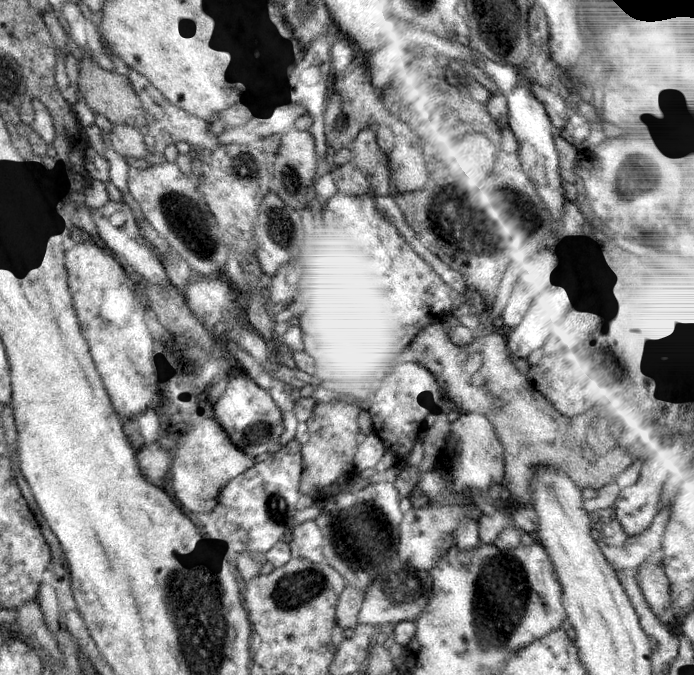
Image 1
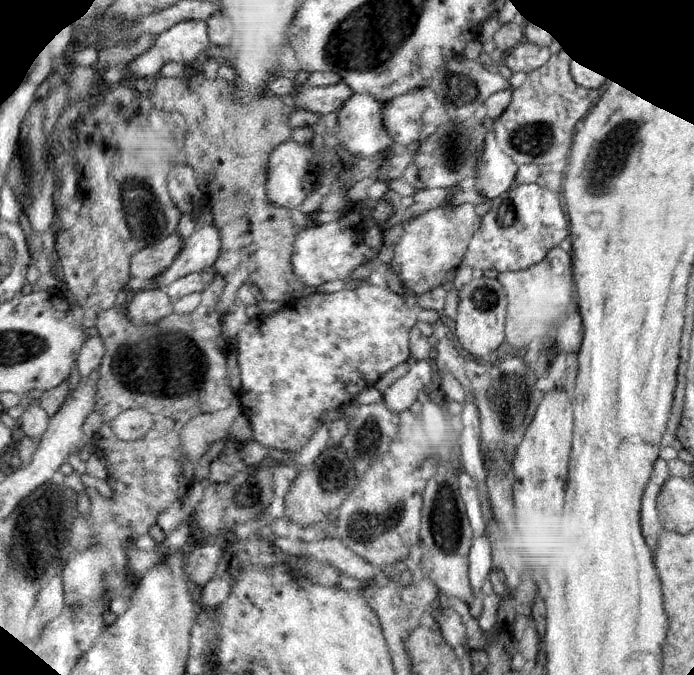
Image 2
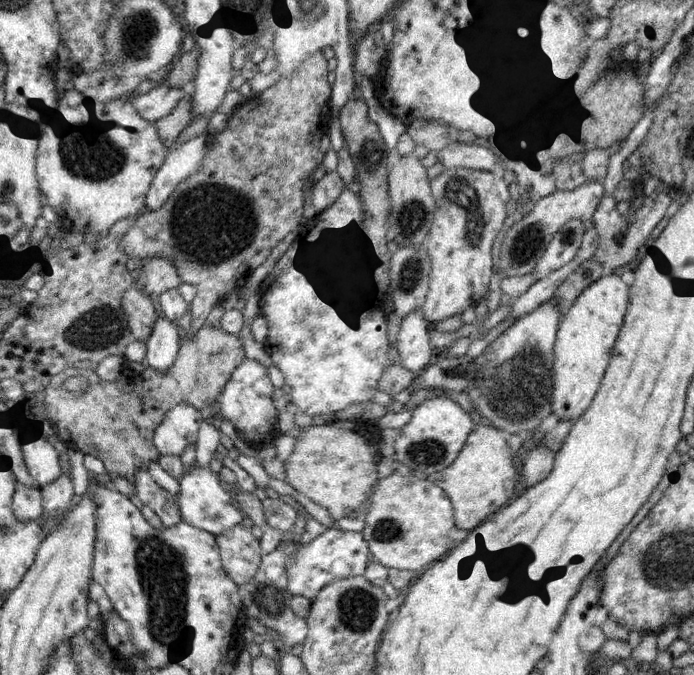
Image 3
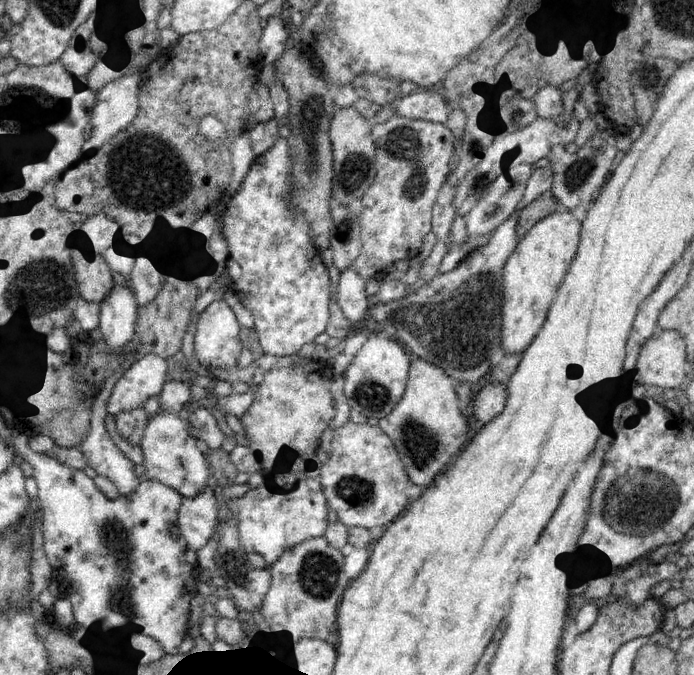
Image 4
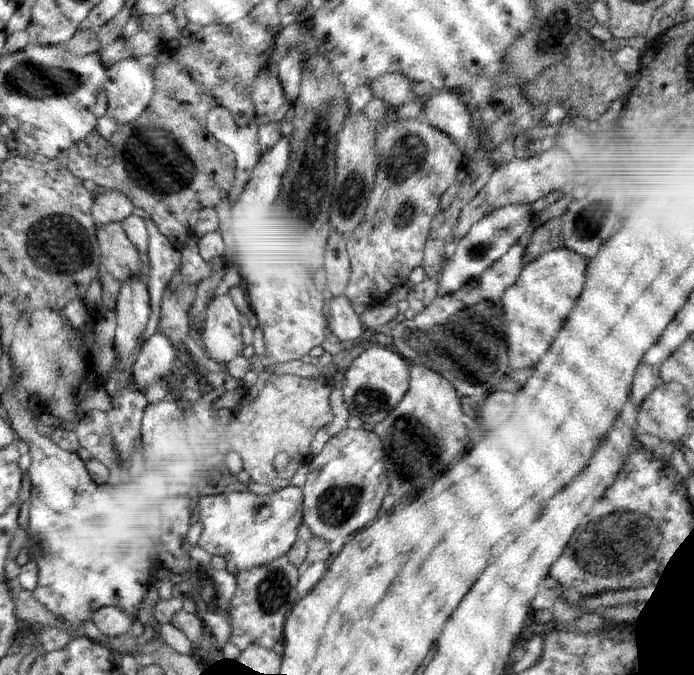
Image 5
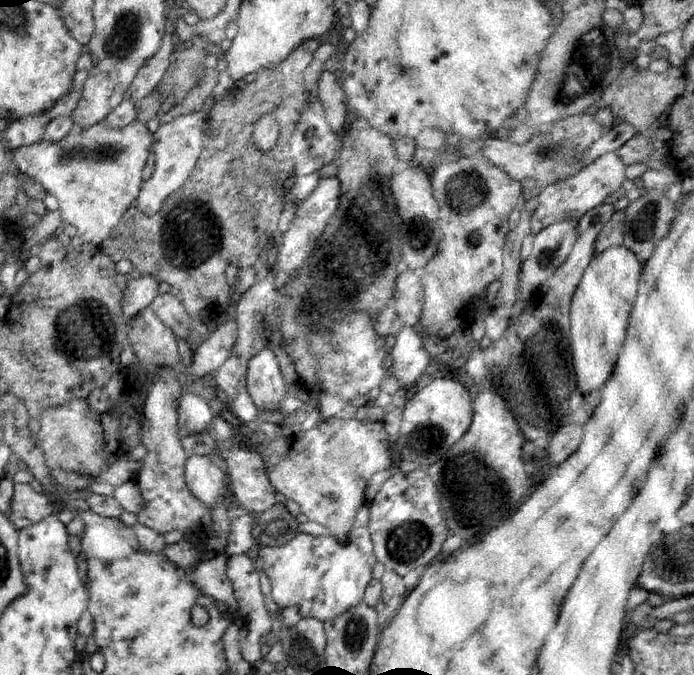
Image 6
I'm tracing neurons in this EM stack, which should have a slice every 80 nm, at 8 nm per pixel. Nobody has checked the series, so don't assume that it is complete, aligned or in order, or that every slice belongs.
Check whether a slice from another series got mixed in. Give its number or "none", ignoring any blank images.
none

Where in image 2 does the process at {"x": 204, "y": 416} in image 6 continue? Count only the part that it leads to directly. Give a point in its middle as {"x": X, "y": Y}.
{"x": 295, "y": 168}

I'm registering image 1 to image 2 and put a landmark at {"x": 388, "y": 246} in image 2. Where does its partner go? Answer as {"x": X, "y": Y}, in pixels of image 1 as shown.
{"x": 366, "y": 424}

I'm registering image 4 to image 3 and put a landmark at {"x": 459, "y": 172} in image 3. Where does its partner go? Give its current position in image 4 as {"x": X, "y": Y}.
{"x": 404, "y": 121}

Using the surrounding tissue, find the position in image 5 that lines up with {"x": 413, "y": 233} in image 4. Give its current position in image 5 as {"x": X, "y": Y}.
{"x": 403, "y": 261}

